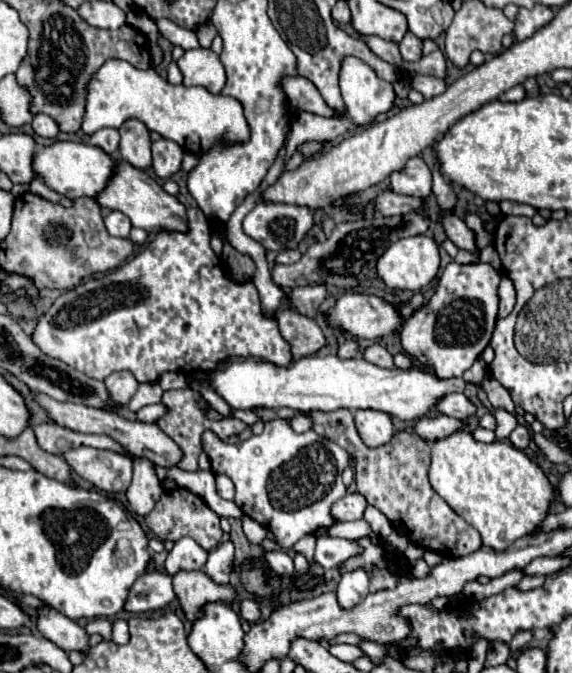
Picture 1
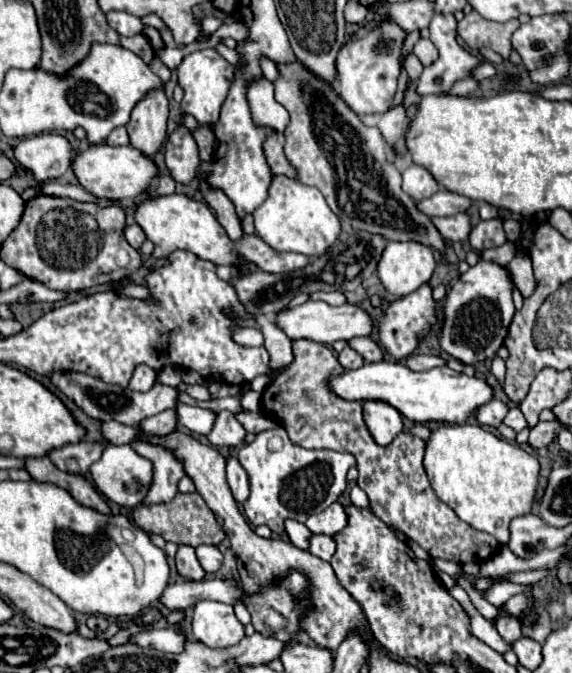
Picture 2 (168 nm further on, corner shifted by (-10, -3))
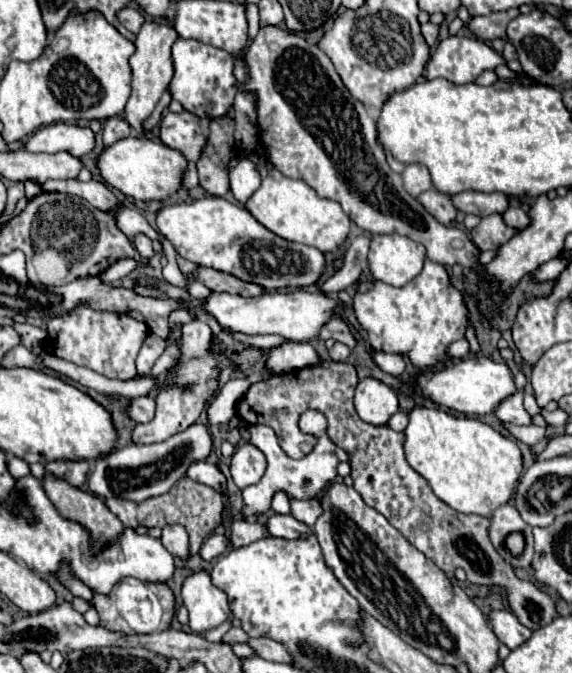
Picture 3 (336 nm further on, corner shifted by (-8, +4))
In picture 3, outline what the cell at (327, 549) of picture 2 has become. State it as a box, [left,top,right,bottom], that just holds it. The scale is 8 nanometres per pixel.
[268,514,312,540]

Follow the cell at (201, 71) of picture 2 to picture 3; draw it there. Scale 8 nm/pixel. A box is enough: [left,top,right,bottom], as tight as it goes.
[170,38,236,118]

